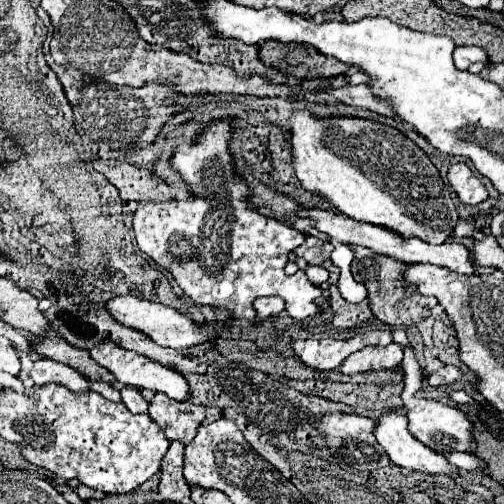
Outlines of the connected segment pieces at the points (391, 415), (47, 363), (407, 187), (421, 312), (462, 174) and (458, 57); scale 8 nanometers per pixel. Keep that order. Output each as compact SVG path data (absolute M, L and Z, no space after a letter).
M388 411L376 419L374 437L386 449L394 465L430 475L448 475L450 471L458 473L458 467L452 467L444 455L420 445L420 441L408 433L406 425L408 419L402 411Z
M38 359L34 361L30 369L30 377L34 379L36 385L46 385L46 383L58 383L68 387L70 391L88 391L88 379L82 377L78 371L72 367L52 361L52 359Z
M296 111L290 117L290 123L290 149L294 157L294 169L306 191L326 199L332 207L352 219L386 227L388 231L394 231L404 237L418 235L420 231L454 233L454 227L458 223L458 211L452 203L450 189L440 179L438 169L432 165L428 155L416 143L406 139L400 131L370 119L316 119L308 111Z
M352 247L352 253L354 253L354 259L352 259L350 271L352 271L354 279L368 289L370 309L374 311L374 315L382 323L410 327L410 325L416 325L416 323L430 317L430 313L438 301L434 297L418 295L416 287L406 283L406 279L402 277L402 271L406 269L406 265L402 261L374 253L374 251L368 251L366 247Z
M456 163L448 169L448 183L458 193L458 199L466 205L478 205L488 199L486 187L470 171L466 163Z
M456 47L454 49L454 63L458 69L468 69L468 65L476 61L488 61L484 49L478 49L478 47Z

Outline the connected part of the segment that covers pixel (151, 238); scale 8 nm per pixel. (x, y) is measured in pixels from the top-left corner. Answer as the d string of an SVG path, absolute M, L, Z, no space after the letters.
M230 119L214 121L206 127L198 143L184 141L180 145L172 167L180 171L196 197L192 201L140 203L132 221L138 247L160 267L168 269L180 289L198 305L226 307L238 319L252 319L252 303L258 297L278 295L284 299L292 319L316 315L320 307L314 299L322 295L322 289L312 284L304 271L292 277L284 273L288 255L304 241L304 233L294 231L282 221L260 215L256 207L246 201L250 189L234 173L228 151L232 131Z

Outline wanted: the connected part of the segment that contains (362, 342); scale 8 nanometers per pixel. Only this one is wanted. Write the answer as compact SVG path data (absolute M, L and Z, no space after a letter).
M374 329L374 331L364 331L358 333L356 337L348 341L338 341L338 339L306 339L306 341L292 341L292 349L298 355L304 365L318 369L318 371L332 371L338 369L340 363L352 355L354 351L360 351L368 345L380 345L380 341L392 343L392 333L384 329Z

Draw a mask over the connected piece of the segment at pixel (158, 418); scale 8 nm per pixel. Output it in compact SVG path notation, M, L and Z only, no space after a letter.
M156 393L150 403L150 417L160 425L168 441L180 441L182 445L196 437L196 429L204 421L204 411L204 405L172 401L160 393Z

